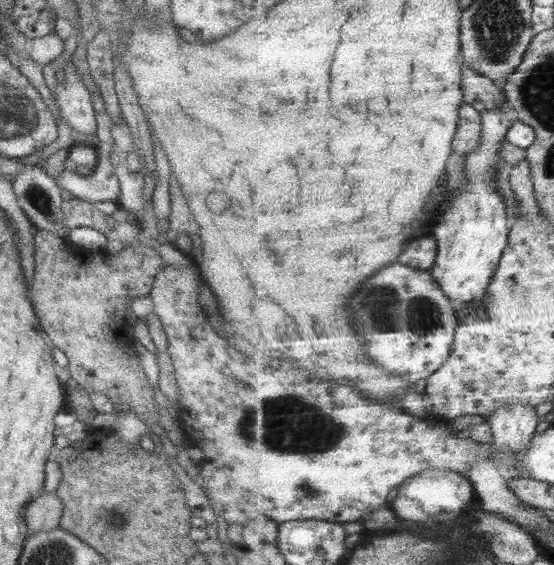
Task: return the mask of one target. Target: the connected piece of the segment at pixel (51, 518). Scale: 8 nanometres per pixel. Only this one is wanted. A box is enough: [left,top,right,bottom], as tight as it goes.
[24,492,63,535]

